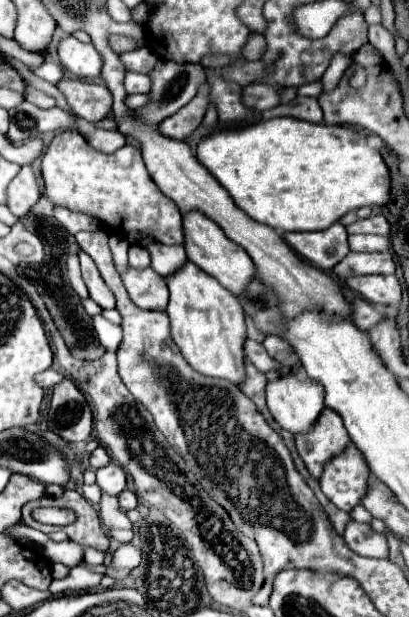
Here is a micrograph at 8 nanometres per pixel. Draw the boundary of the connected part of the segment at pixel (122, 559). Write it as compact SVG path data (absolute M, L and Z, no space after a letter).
M131 543L121 545L113 553L113 567L125 567L125 569L135 569L141 563L141 551L135 549Z

